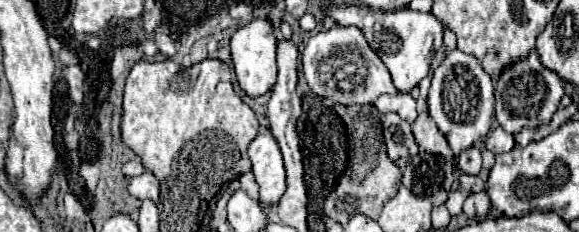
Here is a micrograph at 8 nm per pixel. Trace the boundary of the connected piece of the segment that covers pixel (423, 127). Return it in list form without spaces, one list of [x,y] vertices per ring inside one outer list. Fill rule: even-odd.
[[[424,78],[418,84],[418,88],[420,88],[420,96],[418,96],[418,118],[412,124],[414,138],[416,138],[416,142],[418,142],[418,146],[422,150],[432,152],[432,154],[438,154],[438,156],[444,156],[446,160],[452,160],[454,154],[452,154],[452,150],[450,150],[444,134],[438,130],[436,122],[428,114],[426,96],[428,96],[428,88],[430,88],[430,78]]]

